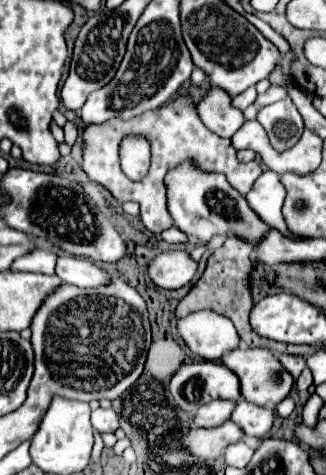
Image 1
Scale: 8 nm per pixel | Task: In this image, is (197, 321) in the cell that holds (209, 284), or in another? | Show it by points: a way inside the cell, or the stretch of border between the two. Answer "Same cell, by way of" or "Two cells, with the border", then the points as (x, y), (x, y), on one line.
Two cells, with the border (177, 319), (189, 316), (192, 312), (197, 312), (198, 310), (206, 309), (216, 312), (216, 314), (225, 316), (234, 323), (241, 344)

